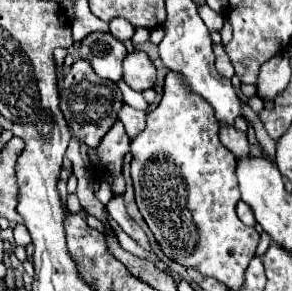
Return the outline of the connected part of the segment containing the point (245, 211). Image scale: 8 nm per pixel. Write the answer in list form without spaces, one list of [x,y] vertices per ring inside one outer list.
[[[239,201],[237,203],[237,215],[239,215],[239,219],[245,223],[245,225],[255,225],[255,219],[253,219],[253,211],[251,211],[251,207],[247,205],[247,203],[243,203],[243,201]]]

